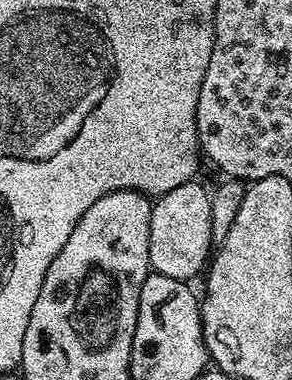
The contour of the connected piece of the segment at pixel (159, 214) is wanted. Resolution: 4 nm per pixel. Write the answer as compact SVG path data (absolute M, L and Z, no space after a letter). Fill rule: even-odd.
M197 180L184 183L153 202L150 211L150 268L160 275L189 282L207 268L212 257L212 212L208 189Z

